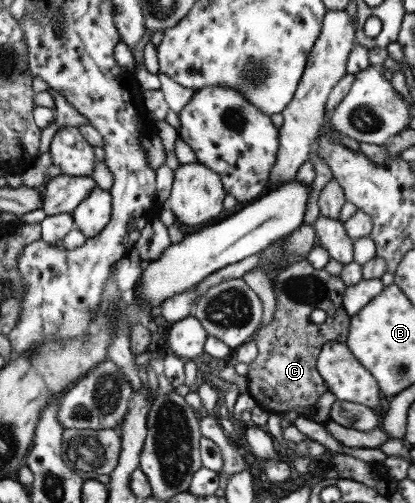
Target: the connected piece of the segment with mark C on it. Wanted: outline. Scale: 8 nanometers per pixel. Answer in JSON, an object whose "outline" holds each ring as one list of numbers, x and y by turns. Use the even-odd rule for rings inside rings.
{"outline":[[305,258,286,265,277,271,275,280,271,281,274,293,274,309,272,319,266,326,259,327,251,336,250,344,257,349,257,355,251,364,247,365,246,389,254,403,269,413,294,411,299,416,311,417,317,399,321,397,324,390,327,390,326,382,318,374,315,364,317,354,321,347,328,341,344,342,349,328,350,318,342,309,342,295,346,286,339,279,339,276,327,273,323,268,315,269],[314,309,321,309,327,318,321,325,310,322,310,313],[277,317,285,317,290,323,275,323]]}

